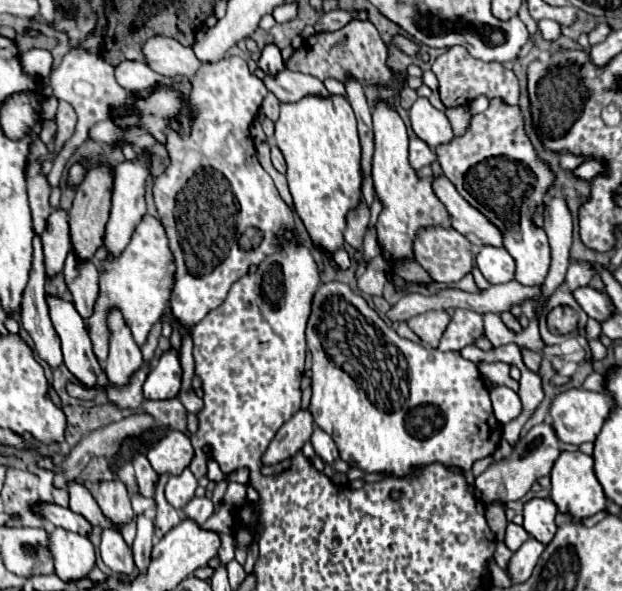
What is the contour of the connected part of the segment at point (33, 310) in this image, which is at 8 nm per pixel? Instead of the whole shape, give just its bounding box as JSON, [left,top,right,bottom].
[21,236,63,370]

